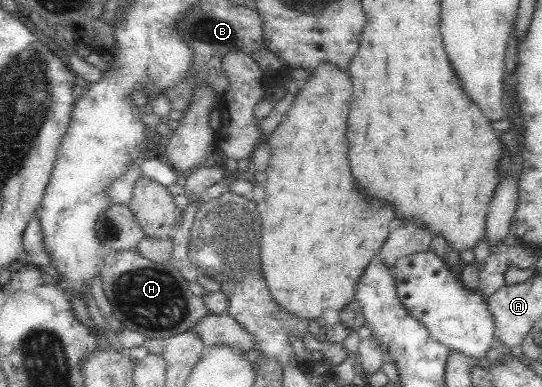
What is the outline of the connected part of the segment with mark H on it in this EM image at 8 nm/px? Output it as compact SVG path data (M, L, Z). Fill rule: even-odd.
M135 249L108 253L104 257L104 272L100 277L113 316L122 326L139 332L146 338L166 340L186 331L203 316L208 315L204 302L188 290L189 283L178 268L170 263L155 264L143 258Z

